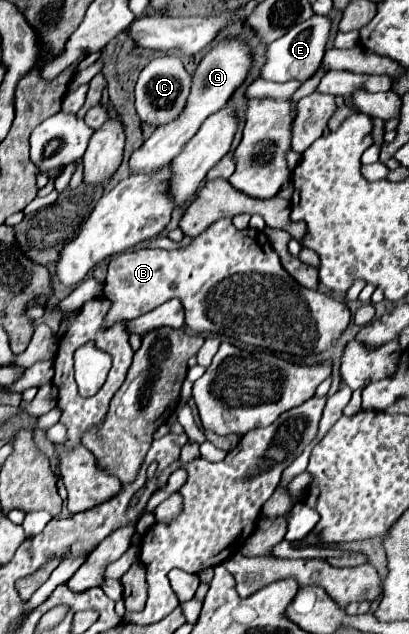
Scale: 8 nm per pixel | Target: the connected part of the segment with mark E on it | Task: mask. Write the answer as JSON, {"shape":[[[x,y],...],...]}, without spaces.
{"shape":[[[311,16],[309,20],[293,26],[283,38],[275,40],[267,50],[267,64],[263,66],[263,78],[273,82],[289,82],[289,80],[305,80],[309,78],[325,54],[325,42],[329,38],[329,18],[325,16]]]}

